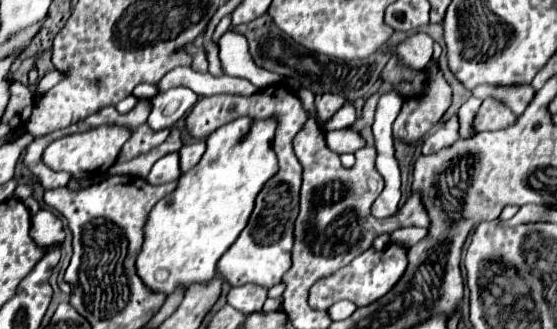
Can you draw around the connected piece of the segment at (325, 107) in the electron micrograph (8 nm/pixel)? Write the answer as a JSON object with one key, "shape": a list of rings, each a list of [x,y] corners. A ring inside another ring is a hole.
{"shape":[[[318,94],[316,96],[316,112],[318,112],[320,122],[328,120],[344,104],[346,104],[346,98],[340,94]]]}

